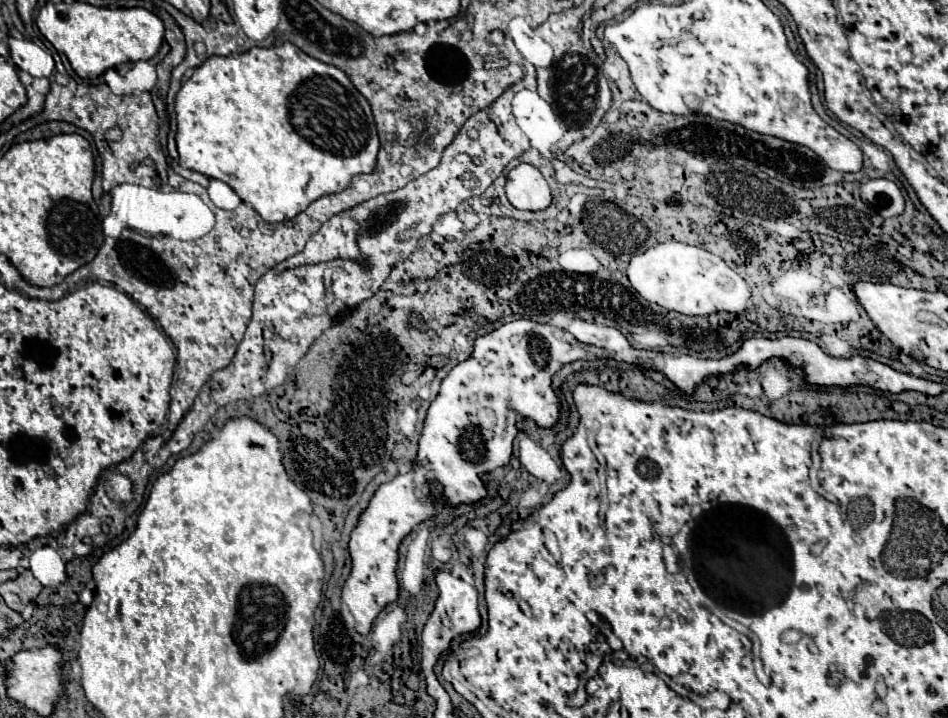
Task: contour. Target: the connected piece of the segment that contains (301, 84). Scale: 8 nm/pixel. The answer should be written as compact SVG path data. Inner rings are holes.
M288 41L276 47L252 47L250 51L240 53L240 55L228 55L228 57L212 55L210 59L206 59L206 63L202 63L192 73L192 77L182 83L176 95L176 121L178 121L176 143L178 143L178 155L180 155L182 167L198 171L210 179L220 179L228 183L240 195L240 199L244 203L250 203L260 213L260 217L268 223L280 223L280 221L294 219L318 197L344 191L354 175L372 173L376 165L376 155L378 155L378 133L376 133L372 109L366 97L352 85L352 81L348 79L344 71L306 55L300 47Z

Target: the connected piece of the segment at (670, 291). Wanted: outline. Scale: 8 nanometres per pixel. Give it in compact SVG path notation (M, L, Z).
M674 241L660 243L646 253L634 255L628 265L628 279L646 301L684 315L710 315L716 311L742 313L750 301L746 281L720 257L706 249Z

